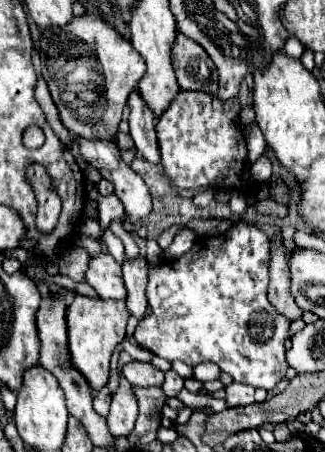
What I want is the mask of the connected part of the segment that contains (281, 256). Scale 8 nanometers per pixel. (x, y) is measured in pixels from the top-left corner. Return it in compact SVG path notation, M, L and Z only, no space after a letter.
M281 236L271 242L271 264L269 264L269 300L287 316L291 322L301 318L303 310L291 298L291 272L287 270L287 254L281 244Z

